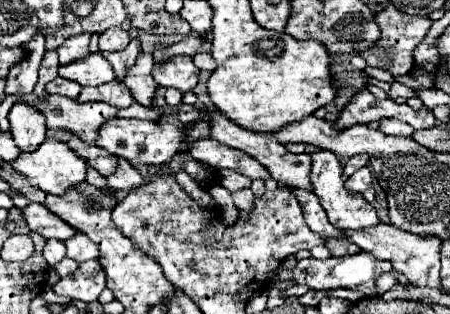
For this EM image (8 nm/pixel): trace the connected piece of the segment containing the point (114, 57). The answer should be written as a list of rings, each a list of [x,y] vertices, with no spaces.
[[[133,38],[125,50],[121,50],[121,52],[105,52],[103,58],[113,66],[115,78],[123,80],[127,76],[129,66],[135,64],[135,60],[137,60],[139,54],[141,54],[141,44],[139,44],[137,38]]]

